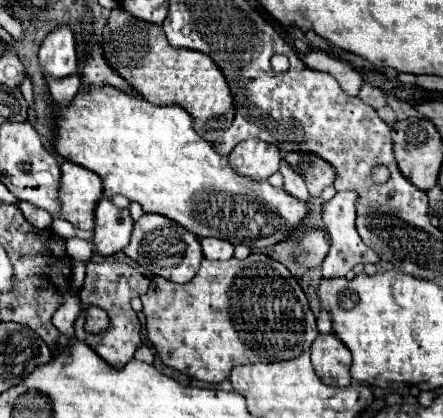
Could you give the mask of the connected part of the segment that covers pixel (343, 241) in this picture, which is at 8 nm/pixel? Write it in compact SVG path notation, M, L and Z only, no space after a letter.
M339 191L331 201L323 205L323 221L329 229L329 241L331 241L331 249L323 261L323 279L343 277L357 263L377 263L379 261L379 257L361 241L355 229L355 201L357 201L355 191Z

